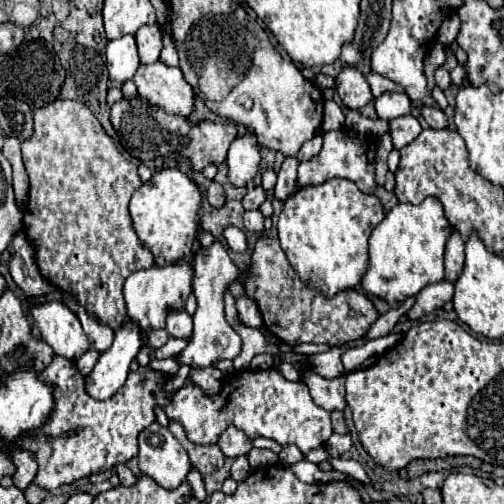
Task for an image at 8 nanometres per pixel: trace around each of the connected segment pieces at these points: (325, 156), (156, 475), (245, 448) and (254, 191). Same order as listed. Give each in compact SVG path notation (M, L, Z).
M351 129L327 131L323 135L321 153L299 165L299 173L297 173L299 187L309 185L309 183L317 185L317 183L323 183L323 181L333 179L333 177L343 177L343 179L353 181L365 195L373 195L375 189L377 189L377 183L375 183L375 153L377 153L375 141L367 135L363 135L363 133L351 131Z
M157 421L139 435L139 469L165 489L177 489L193 469L183 445Z
M229 427L229 429L223 431L217 445L221 447L225 457L239 457L239 455L247 455L251 451L253 441L243 431L237 431L235 427Z
M249 187L247 195L243 197L243 207L245 209L259 209L259 205L265 201L265 191L263 187Z

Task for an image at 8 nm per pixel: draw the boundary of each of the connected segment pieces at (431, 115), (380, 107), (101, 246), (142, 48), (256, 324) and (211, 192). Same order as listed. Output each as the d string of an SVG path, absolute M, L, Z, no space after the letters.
M421 107L421 115L423 115L423 119L427 121L427 125L431 129L443 129L443 127L447 127L447 117L437 107Z
M383 93L381 97L377 97L375 101L375 111L379 119L391 121L395 117L401 115L409 115L411 113L411 99L407 95L399 95L399 93Z
M57 99L35 111L33 135L21 141L21 153L31 183L29 201L25 205L27 209L23 209L23 227L37 247L37 265L41 275L51 285L71 293L89 311L89 315L95 315L111 329L119 329L127 319L123 299L125 279L133 271L155 263L153 253L137 237L129 215L129 201L143 185L137 165L129 163L119 153L103 125L81 101L67 99Z
M143 25L137 33L135 33L135 39L137 39L137 47L139 47L139 57L141 57L141 63L153 63L159 59L159 53L163 49L163 39L161 39L161 29L159 25Z
M243 295L243 297L235 299L235 309L237 309L237 317L239 317L239 323L241 325L253 327L253 329L259 329L263 325L261 313L259 313L257 305L249 297Z
M211 183L207 187L207 201L211 207L221 207L225 203L225 193L223 193L223 187L219 183Z

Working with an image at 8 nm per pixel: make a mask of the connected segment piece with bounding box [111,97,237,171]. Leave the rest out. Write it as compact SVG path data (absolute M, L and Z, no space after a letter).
M141 97L135 99L121 99L111 107L111 123L115 131L119 133L121 145L127 153L133 157L145 161L155 159L163 155L179 153L183 155L193 171L203 171L207 165L221 165L227 159L227 149L231 141L237 137L235 123L211 123L211 121L199 121L191 123L191 119L181 115L169 115L161 107L149 105Z

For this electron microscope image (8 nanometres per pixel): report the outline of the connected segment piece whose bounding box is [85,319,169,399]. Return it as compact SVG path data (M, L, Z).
M131 319L119 329L115 331L115 339L111 343L111 347L107 351L101 353L97 365L93 367L93 371L87 375L87 391L91 397L95 399L109 399L127 379L129 373L129 365L133 363L133 359L137 359L139 351L143 345L151 345L153 349L159 349L161 345L165 345L169 341L169 333L165 329L153 329L153 331L141 331L141 327L137 323L133 323Z

